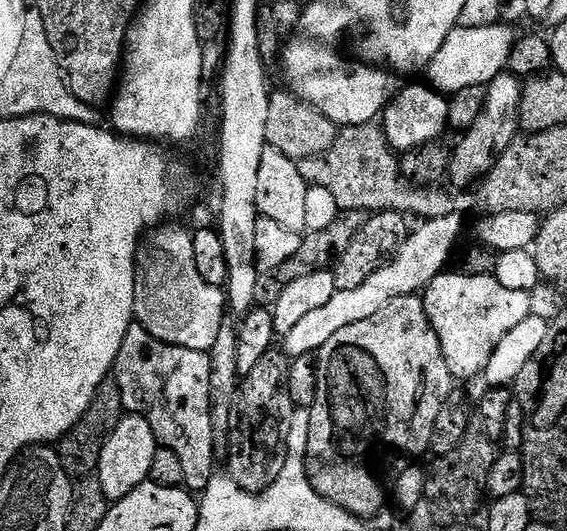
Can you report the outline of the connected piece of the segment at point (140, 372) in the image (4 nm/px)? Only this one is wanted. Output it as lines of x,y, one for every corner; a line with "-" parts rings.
134,322
119,346
119,354
113,363
112,379
117,381
119,394
123,394
126,413
141,416
151,426
158,445
172,450
183,466
184,487
190,493
204,493
213,480
213,460
218,459
213,448
213,427
211,426
211,358
208,352
187,350
183,346
157,340
142,324

